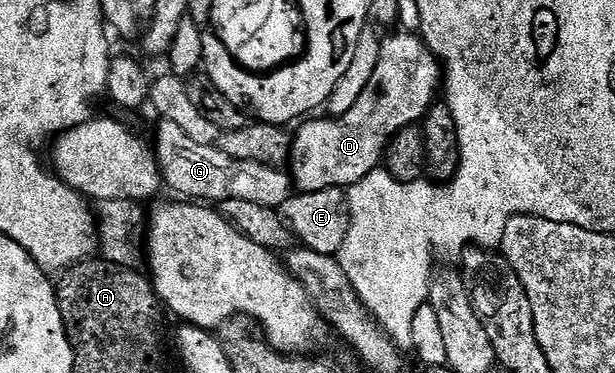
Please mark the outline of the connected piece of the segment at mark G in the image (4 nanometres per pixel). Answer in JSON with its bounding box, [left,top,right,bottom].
[156,120,293,210]

